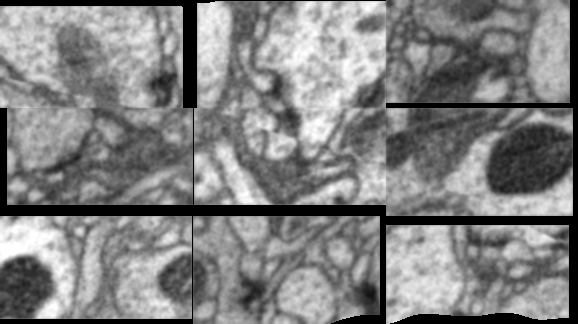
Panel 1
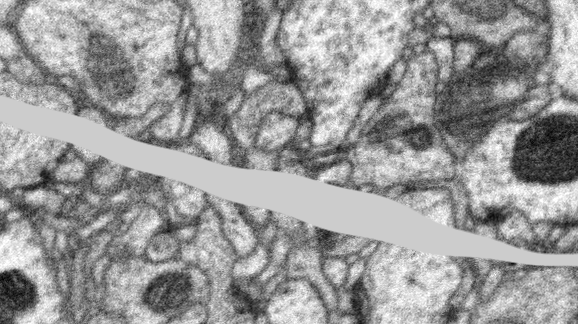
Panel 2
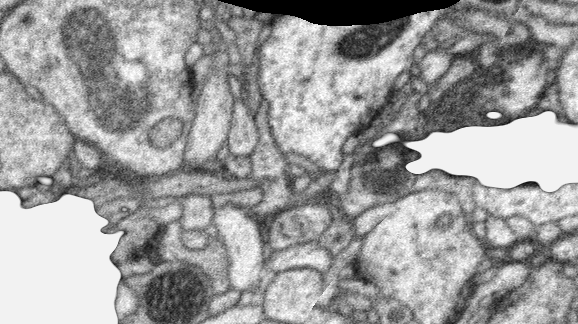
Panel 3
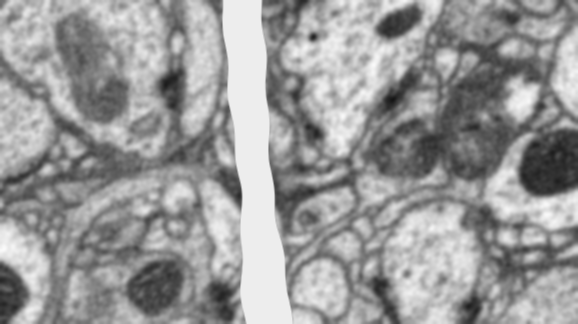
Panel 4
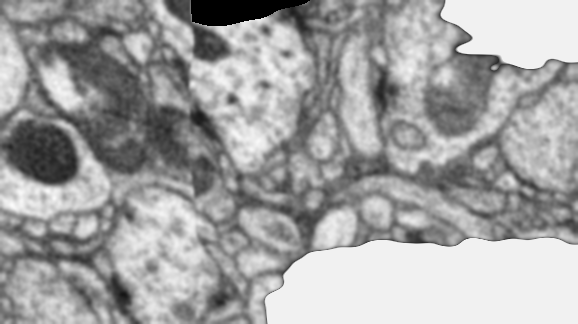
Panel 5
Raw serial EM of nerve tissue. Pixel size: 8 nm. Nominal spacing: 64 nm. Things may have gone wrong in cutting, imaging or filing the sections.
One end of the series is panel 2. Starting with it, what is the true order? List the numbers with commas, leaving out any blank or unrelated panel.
2, 1, 4, 5, 3

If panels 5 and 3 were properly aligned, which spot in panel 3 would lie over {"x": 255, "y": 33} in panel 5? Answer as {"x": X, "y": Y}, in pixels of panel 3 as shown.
{"x": 315, "y": 29}

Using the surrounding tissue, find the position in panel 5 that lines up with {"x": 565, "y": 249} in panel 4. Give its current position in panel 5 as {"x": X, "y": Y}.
{"x": 30, "y": 238}

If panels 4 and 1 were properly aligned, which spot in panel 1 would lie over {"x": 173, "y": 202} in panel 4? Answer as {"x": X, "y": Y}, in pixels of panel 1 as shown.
{"x": 203, "y": 192}

